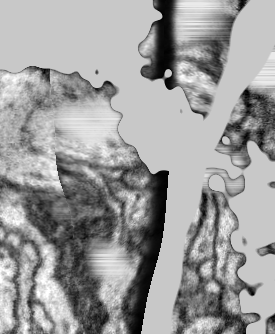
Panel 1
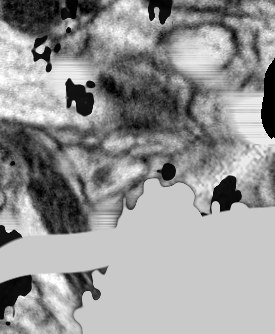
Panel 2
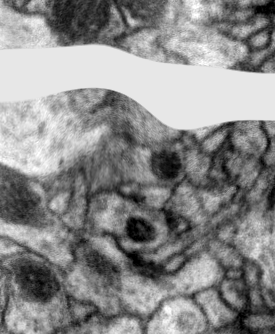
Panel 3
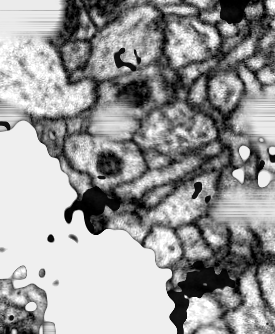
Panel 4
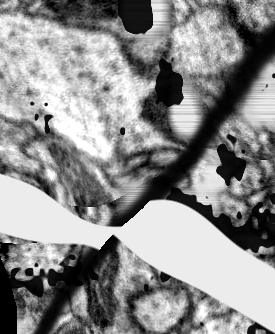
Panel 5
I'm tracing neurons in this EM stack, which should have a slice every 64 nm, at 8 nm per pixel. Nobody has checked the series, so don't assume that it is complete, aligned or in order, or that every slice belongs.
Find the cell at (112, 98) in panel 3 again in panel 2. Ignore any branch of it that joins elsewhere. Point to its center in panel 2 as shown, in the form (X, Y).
(130, 25)

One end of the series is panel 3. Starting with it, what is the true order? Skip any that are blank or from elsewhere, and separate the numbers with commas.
3, 4, 2, 5, 1

